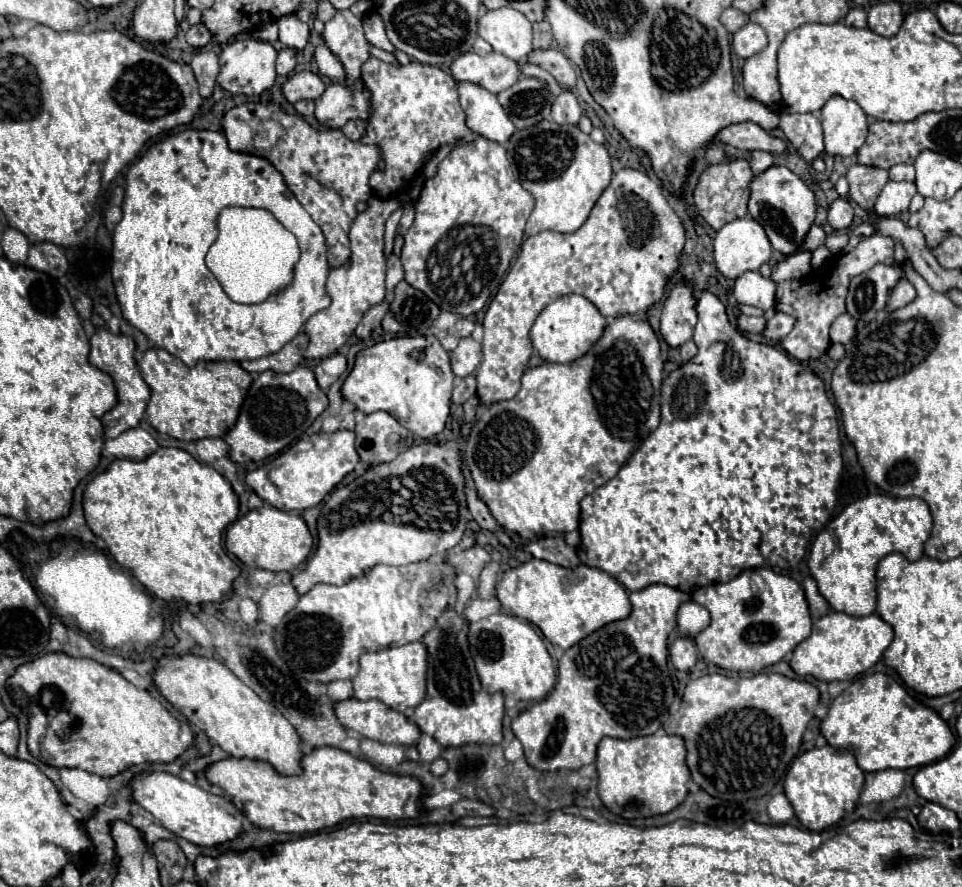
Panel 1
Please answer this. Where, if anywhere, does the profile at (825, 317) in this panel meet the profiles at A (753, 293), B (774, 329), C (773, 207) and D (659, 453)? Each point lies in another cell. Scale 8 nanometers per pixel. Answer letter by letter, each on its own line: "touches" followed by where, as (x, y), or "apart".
A: touches (775, 289)
B: touches (793, 325)
C: touches (792, 254)
D: touches (790, 356)

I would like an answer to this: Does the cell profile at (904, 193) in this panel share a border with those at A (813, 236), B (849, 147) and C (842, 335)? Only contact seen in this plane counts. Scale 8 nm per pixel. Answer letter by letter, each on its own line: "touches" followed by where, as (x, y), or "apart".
A: apart
B: apart
C: apart

